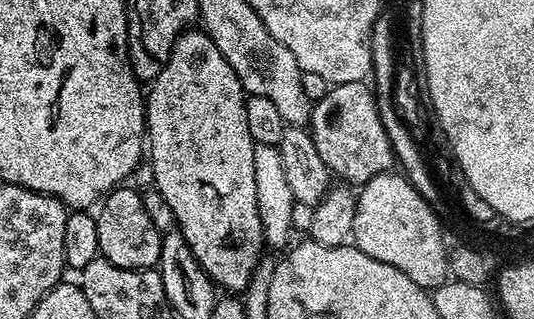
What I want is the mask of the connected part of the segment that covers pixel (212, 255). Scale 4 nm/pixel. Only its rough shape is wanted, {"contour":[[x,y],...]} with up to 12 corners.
{"contour":[[206,30],[145,95],[154,190],[216,288],[265,251],[247,95]]}

